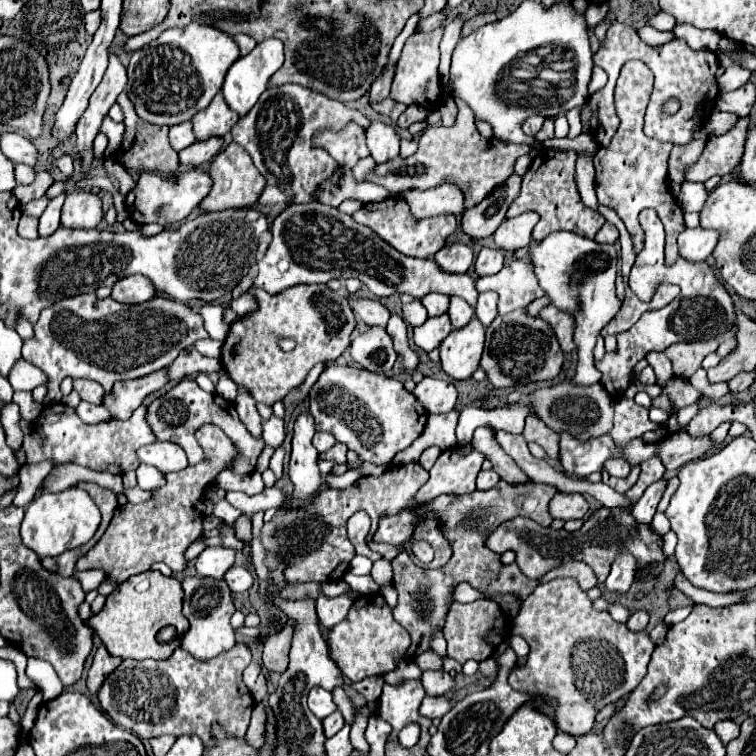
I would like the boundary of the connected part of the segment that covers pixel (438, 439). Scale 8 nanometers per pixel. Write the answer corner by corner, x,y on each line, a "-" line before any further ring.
454,408
446,414
430,414
424,432
420,434
420,438
408,446
408,450
400,452
392,462
394,464
408,464
408,462
418,462
422,450
426,450
428,446
438,446
440,450
450,450
454,446
458,446
456,442
456,424
458,424
458,416
460,410

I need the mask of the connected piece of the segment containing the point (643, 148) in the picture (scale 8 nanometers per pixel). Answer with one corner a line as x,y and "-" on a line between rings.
628,62
620,72
614,96
622,124
616,136
612,138
610,146
602,148
594,158
594,162
600,166
600,172
596,172
596,194
600,204
616,210
616,214
622,218
628,232
632,234
636,252
642,246
642,228
638,224
638,212
642,212
644,208
652,208
664,225
666,258
668,262
674,262
678,258
676,238
686,226
684,226
684,212
670,194
670,186
668,186
668,154
674,144
648,138
642,132
642,118
652,94
652,82
654,82
652,72
648,70
648,66
644,66
644,62

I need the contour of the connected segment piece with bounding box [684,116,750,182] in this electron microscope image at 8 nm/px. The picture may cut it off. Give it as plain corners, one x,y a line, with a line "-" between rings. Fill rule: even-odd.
738,118
738,122
720,136
708,136
708,142
698,158
696,164
686,168
684,180
686,182
706,182
714,174
730,174
742,160
744,154
744,142
748,132
750,118

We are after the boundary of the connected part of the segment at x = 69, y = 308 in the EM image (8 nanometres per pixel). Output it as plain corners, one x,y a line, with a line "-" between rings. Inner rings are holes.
80,294
80,296
62,298
40,312
38,322
34,324
34,338
24,342
22,356
46,372
48,394
42,404
50,406
50,404
60,402
60,398
62,398
60,382
64,378
72,378
72,380
88,378
88,380
102,384
104,390
110,392
114,382
140,378
140,376
152,374
160,368
166,368
170,362
176,360
176,354
180,354
180,350
192,346
196,340
202,340
202,338
208,338
204,320
196,310
192,310
184,302
156,296
150,302
130,306
130,304
120,304
120,302
112,300
110,296
96,298
94,294

